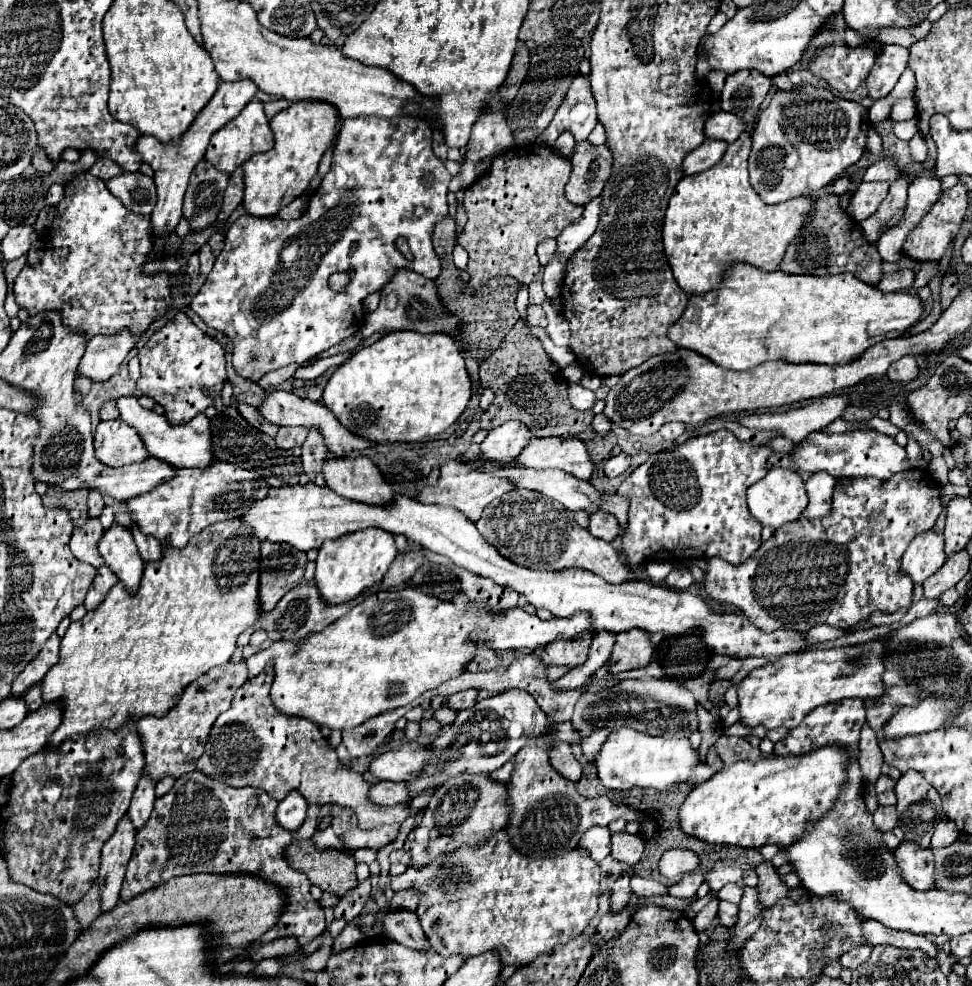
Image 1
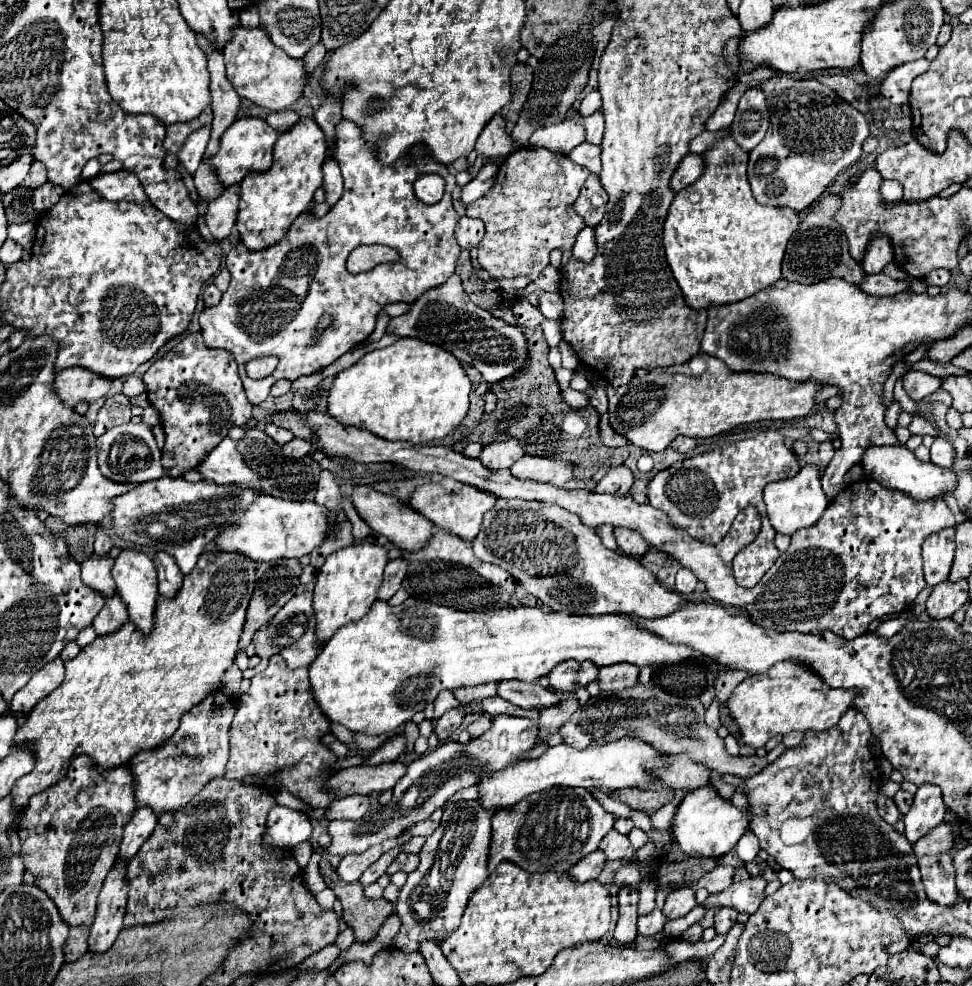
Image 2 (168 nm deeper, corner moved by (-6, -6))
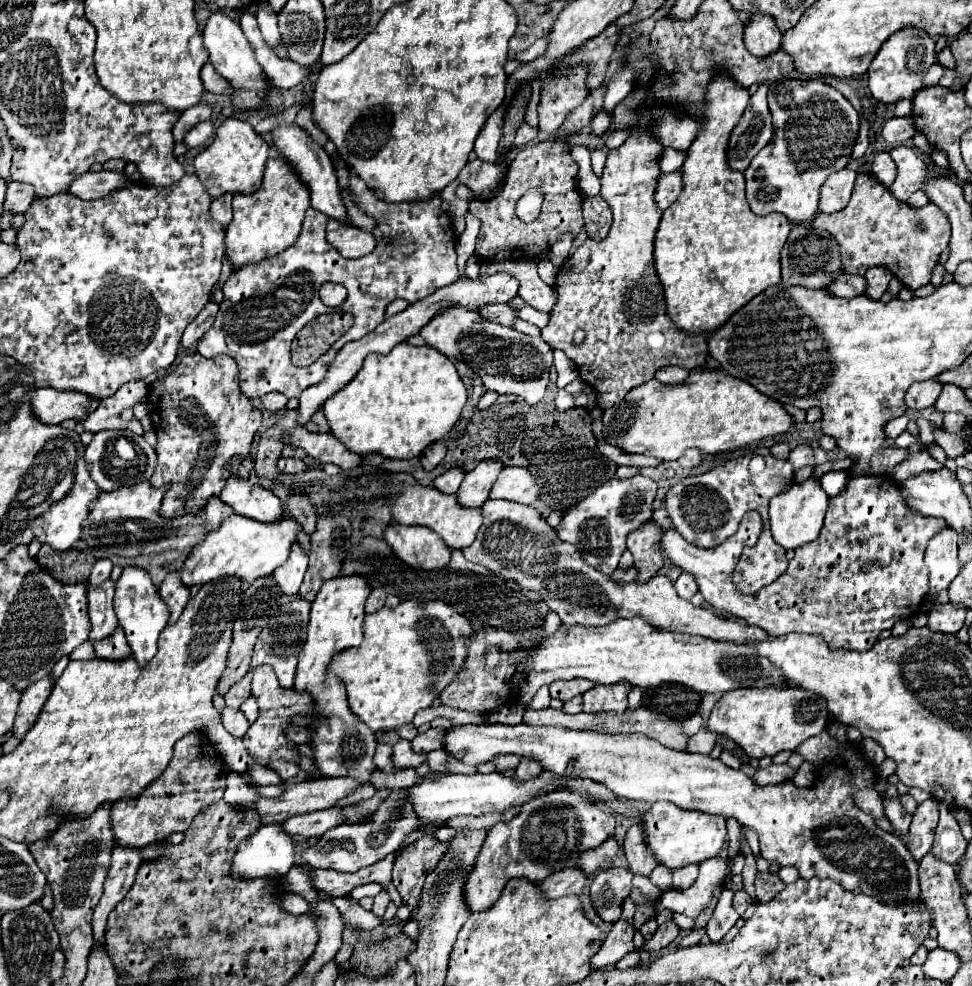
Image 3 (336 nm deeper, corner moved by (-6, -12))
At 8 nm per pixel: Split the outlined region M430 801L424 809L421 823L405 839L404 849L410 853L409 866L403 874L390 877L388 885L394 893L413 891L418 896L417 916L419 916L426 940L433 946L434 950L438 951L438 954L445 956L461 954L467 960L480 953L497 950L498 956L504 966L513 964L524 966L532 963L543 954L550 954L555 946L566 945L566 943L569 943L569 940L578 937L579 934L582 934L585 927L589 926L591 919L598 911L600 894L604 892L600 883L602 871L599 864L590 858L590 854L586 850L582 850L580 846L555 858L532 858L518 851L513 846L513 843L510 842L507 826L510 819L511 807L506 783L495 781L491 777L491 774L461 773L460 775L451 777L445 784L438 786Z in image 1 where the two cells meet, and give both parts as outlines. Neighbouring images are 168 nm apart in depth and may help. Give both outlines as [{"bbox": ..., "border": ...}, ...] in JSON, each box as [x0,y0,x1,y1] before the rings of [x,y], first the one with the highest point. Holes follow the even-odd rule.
[{"bbox":[404,773,511,866],"border":[[[461,773],[451,777],[445,784],[438,786],[430,801],[424,809],[421,823],[405,839],[404,849],[410,853],[409,866],[427,866],[442,854],[450,854],[461,846],[477,846],[479,843],[484,843],[494,831],[505,828],[509,823],[511,807],[507,785],[495,781],[491,774]]]},{"bbox":[388,826,604,966],"border":[[[506,826],[477,846],[461,846],[450,854],[442,854],[427,866],[408,866],[403,874],[390,877],[388,885],[394,893],[413,891],[418,896],[417,916],[426,940],[438,954],[461,954],[467,960],[497,950],[504,966],[524,966],[543,954],[550,954],[555,946],[566,945],[589,926],[598,911],[600,894],[604,892],[601,877],[599,864],[582,847],[555,858],[528,857],[510,842]]]}]

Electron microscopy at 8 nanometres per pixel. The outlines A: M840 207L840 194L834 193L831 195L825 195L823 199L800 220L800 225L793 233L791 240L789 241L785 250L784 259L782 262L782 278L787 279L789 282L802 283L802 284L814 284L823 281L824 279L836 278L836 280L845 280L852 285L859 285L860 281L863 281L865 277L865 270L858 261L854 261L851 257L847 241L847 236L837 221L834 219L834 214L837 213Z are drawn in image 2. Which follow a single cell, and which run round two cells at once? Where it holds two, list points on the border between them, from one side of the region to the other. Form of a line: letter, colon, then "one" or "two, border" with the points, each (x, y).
A: one

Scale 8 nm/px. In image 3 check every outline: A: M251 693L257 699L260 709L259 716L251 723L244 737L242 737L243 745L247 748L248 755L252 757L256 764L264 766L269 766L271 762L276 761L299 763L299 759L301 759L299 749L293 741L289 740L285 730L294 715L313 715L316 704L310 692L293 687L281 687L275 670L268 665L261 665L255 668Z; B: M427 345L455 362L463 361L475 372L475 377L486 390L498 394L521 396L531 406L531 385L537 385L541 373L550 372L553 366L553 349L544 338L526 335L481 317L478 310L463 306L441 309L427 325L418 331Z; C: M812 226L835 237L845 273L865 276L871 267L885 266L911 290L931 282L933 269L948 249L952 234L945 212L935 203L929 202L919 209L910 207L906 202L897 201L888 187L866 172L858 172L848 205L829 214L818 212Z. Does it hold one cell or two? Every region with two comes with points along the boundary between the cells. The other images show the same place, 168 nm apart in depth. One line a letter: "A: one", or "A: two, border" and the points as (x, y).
A: one
B: one
C: one

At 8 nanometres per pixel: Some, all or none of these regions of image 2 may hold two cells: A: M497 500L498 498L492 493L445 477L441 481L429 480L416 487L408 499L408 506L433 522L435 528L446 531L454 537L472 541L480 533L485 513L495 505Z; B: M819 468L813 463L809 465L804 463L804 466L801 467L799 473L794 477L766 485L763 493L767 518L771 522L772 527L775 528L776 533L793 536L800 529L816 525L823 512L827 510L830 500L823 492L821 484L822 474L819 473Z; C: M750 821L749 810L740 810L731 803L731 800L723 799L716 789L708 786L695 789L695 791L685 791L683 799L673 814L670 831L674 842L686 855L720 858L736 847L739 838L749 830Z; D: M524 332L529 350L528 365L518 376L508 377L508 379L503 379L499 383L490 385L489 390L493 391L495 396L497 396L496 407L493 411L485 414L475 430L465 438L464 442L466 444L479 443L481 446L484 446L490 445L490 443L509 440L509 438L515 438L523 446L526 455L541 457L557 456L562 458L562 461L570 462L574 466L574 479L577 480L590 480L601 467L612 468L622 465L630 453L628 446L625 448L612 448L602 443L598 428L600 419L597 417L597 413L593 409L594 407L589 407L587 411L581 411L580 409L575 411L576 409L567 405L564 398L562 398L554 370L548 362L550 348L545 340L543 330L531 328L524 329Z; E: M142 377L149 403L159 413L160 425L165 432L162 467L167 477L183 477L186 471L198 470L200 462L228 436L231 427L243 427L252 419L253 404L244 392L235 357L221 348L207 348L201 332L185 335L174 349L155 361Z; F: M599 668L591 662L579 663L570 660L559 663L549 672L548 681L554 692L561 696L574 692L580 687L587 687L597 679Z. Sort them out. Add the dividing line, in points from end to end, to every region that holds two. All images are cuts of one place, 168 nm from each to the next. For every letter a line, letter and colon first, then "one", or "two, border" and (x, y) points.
A: one
B: one
C: one
D: one
E: one
F: one

